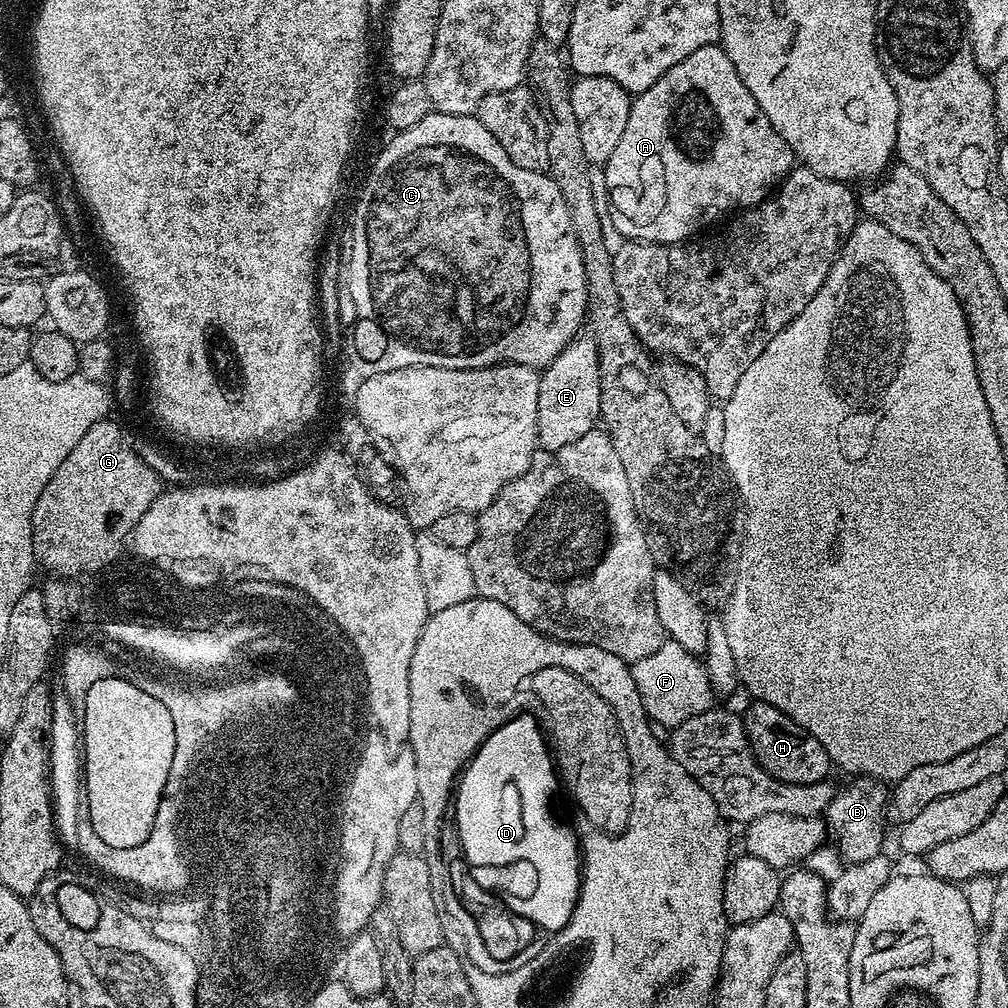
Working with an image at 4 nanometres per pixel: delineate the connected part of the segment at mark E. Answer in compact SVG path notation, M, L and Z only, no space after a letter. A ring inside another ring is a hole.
M581 334L567 344L540 372L538 386L539 447L546 452L562 450L570 442L578 442L582 434L590 434L600 420L600 367L598 346L591 334Z

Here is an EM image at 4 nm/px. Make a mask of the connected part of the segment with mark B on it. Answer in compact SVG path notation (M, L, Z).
M853 777L850 784L846 785L841 791L840 789L833 795L828 808L824 813L824 821L829 833L834 836L834 840L838 846L841 856L848 864L858 864L869 858L881 855L883 851L882 842L884 840L884 824L882 822L882 812L886 810L889 798L889 787L880 779L875 777Z

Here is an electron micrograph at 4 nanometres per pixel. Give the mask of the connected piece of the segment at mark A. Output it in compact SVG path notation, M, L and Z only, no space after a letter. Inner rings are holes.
M711 44L702 46L702 50L694 50L694 54L690 54L690 58L682 58L678 66L670 66L670 70L666 70L666 74L662 74L662 78L658 78L654 86L650 86L633 99L630 118L626 118L626 131L622 133L622 139L618 141L614 154L610 154L610 158L602 167L606 174L610 214L614 218L614 226L618 226L618 234L622 234L625 240L645 240L651 244L682 244L695 237L699 233L696 232L699 228L714 223L719 216L727 217L737 210L752 208L768 199L792 171L794 157L790 146L782 138L782 134L778 134L778 130L770 126L770 118L766 118L758 102L754 102L754 94L746 90L746 82L738 78L738 70L734 70L734 62L730 62L723 47L720 44Z

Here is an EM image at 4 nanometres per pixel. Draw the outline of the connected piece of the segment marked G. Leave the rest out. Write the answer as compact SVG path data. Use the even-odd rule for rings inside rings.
M112 418L94 422L94 426L82 434L78 446L66 454L62 466L54 470L42 494L38 494L32 515L32 553L36 555L37 565L46 563L56 571L74 573L100 567L105 562L113 563L125 551L142 514L150 510L161 491L158 474L146 466L143 455L126 438L123 427Z

